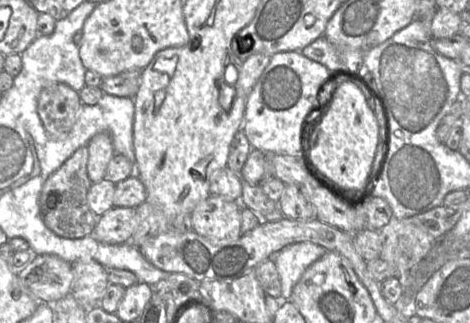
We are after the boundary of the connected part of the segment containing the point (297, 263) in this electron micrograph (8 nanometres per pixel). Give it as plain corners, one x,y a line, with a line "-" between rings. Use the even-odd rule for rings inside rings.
299,242
284,247
270,258
276,265
284,299
290,300
292,290
303,273
326,252
324,247
312,242

